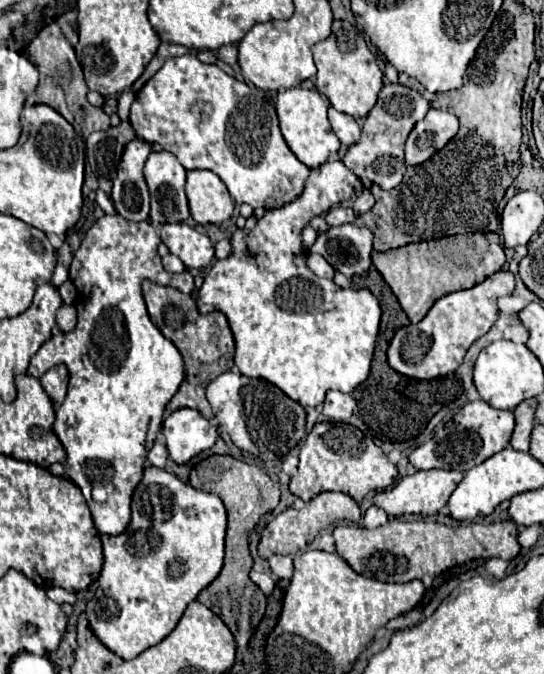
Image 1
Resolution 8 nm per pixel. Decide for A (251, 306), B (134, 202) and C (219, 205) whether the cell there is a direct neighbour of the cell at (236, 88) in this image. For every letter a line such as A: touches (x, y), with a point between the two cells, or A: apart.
A: touches (297, 198)
B: touches (143, 140)
C: touches (219, 177)

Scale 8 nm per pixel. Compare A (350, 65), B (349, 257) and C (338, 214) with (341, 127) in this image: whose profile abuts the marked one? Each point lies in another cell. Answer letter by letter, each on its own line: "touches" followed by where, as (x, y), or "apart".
A: touches (343, 112)
B: apart
C: apart

